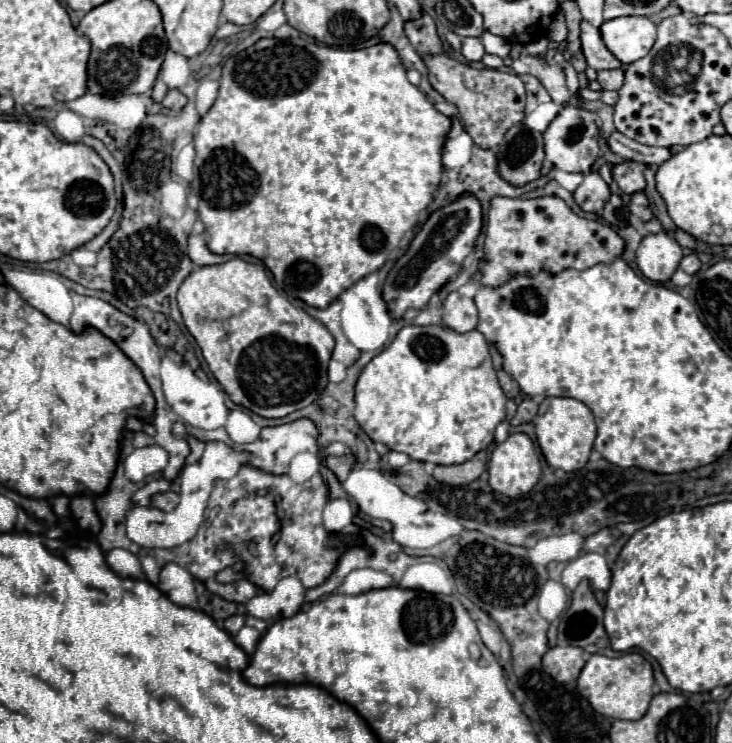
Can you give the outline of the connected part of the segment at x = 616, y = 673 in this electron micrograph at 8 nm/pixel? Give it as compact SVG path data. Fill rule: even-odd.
M628 652L616 658L592 654L578 676L578 692L602 716L614 720L640 720L654 696L652 666L638 652Z

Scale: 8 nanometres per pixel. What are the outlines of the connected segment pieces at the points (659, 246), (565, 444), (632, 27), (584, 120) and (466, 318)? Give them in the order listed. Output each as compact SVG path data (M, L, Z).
M666 232L646 234L636 250L640 272L652 282L666 282L682 260L680 244Z
M544 398L534 418L534 426L536 426L538 446L546 462L554 470L574 472L586 466L592 452L594 438L596 438L596 424L588 406L584 406L574 398Z
M624 16L606 20L600 26L606 48L622 62L632 64L644 58L656 42L656 24L646 16Z
M564 106L562 112L552 120L548 130L544 132L544 152L546 158L564 172L580 172L588 174L596 158L600 158L600 144L598 144L598 116L590 110Z
M450 292L442 302L442 320L448 328L464 334L476 328L478 314L472 298L464 298L458 292Z

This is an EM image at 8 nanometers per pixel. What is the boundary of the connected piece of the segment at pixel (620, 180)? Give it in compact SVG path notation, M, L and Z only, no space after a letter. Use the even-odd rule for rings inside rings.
M624 162L618 166L612 166L612 176L614 176L618 188L628 196L632 196L636 192L646 192L644 166L638 162Z

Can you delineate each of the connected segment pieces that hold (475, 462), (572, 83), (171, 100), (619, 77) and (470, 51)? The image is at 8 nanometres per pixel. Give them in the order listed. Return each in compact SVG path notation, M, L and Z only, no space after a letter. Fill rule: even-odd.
M478 452L472 460L464 462L464 464L456 464L456 466L436 466L434 468L434 478L442 484L450 484L450 486L464 486L474 482L486 468L488 462L488 454L486 452Z
M565 60L561 66L562 68L564 68L564 72L566 74L566 81L568 84L568 88L571 91L571 94L574 96L579 96L579 79L577 76L577 72L574 70L572 66L572 63L570 62L570 60Z
M170 90L168 94L166 94L166 98L162 100L162 106L164 108L168 108L170 112L180 112L184 106L186 106L186 96L184 94L180 94L178 90Z
M600 70L598 72L598 82L606 90L618 90L622 86L624 72L622 70Z
M464 38L462 40L462 54L468 62L480 62L484 56L484 46L480 38Z

